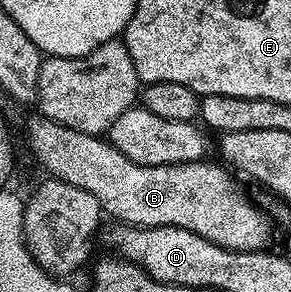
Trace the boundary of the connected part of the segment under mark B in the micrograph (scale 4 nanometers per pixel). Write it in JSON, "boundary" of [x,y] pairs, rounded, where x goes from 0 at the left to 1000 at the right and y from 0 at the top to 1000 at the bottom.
{"boundary":[[[113,394],[82,428],[82,469],[96,479],[96,510],[124,534],[124,551],[144,575],[165,589],[162,603],[186,620],[213,627],[241,627],[241,640],[282,640],[282,654],[309,654],[309,668],[323,668],[323,682],[337,682],[347,719],[361,733],[371,729],[402,760],[430,771],[581,771],[584,777],[625,777],[639,791],[667,791],[667,805],[694,805],[694,818],[722,818],[722,832],[735,832],[749,846],[777,846],[804,860],[859,860],[863,866],[890,866],[918,856],[921,839],[935,825],[935,771],[921,760],[921,743],[838,664],[838,647],[808,620],[814,610],[766,562],[739,558],[725,565],[715,545],[680,551],[643,551],[622,565],[478,565],[447,545],[433,545],[433,531],[419,531],[419,517],[405,517],[354,466],[323,455],[285,455],[282,449],[254,449],[241,435],[227,435],[213,421],[186,421],[165,401]]]}

